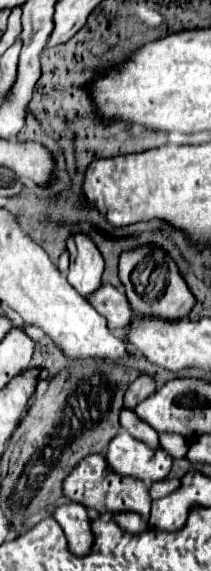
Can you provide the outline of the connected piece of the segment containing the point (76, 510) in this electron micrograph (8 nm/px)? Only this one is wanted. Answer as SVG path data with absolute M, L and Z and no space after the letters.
M67 503L67 505L55 505L53 519L61 525L61 529L67 535L69 549L75 555L87 555L93 545L93 533L91 533L91 519L83 505L79 503Z

